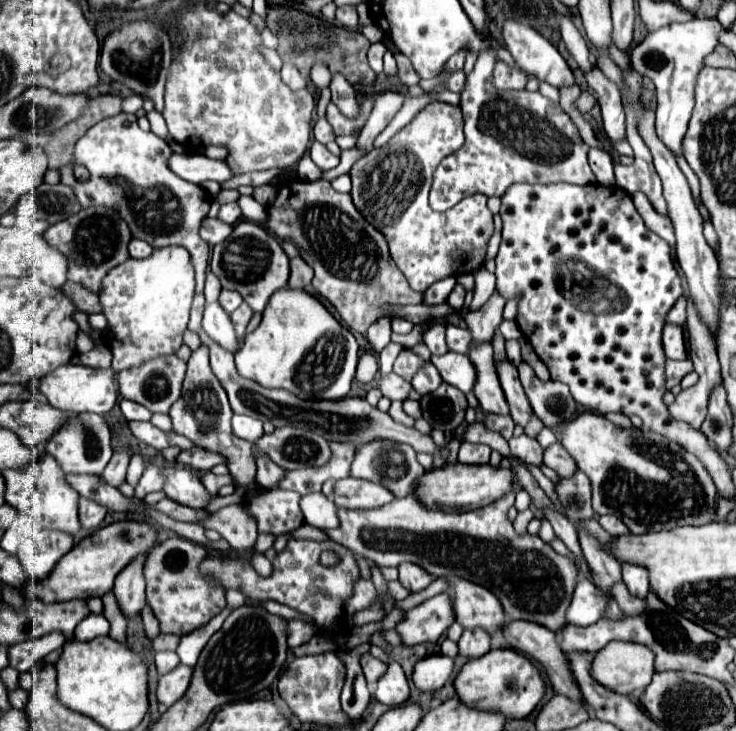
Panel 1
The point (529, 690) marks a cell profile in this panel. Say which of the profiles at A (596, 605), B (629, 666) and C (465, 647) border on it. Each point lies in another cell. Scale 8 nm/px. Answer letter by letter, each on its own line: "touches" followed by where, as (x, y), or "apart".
A: apart
B: apart
C: touches (480, 655)

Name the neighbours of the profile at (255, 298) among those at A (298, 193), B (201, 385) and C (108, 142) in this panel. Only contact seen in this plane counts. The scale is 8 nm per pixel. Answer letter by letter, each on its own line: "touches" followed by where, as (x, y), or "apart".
A: touches (272, 232)
B: apart
C: touches (210, 257)

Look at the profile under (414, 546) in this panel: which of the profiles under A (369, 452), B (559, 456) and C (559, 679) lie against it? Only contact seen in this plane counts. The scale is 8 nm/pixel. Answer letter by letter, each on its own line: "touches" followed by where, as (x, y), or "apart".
A: touches (403, 496)
B: apart
C: touches (535, 623)

